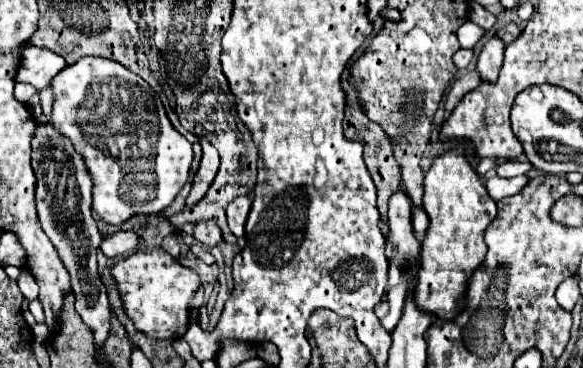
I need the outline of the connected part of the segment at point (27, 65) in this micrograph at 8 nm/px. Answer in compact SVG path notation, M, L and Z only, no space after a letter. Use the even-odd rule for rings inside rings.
M30 44L24 48L24 60L18 70L16 80L28 82L36 88L35 95L28 102L28 106L33 108L30 110L35 117L42 114L40 90L44 90L62 68L66 68L66 60L60 54L54 54L52 50L42 50L42 48L30 46Z

